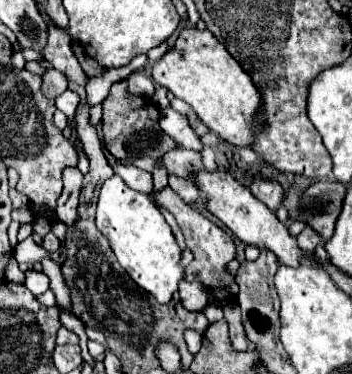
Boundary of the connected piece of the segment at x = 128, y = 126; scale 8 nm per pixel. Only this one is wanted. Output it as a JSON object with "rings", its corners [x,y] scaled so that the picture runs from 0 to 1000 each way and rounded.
{"rings":[[[355,214],[327,219],[310,241],[310,257],[293,267],[293,369],[304,401],[332,428],[384,428],[401,417],[457,422],[469,406],[509,396],[509,385],[480,358],[457,358],[452,289],[423,262],[378,257],[361,241]]]}

